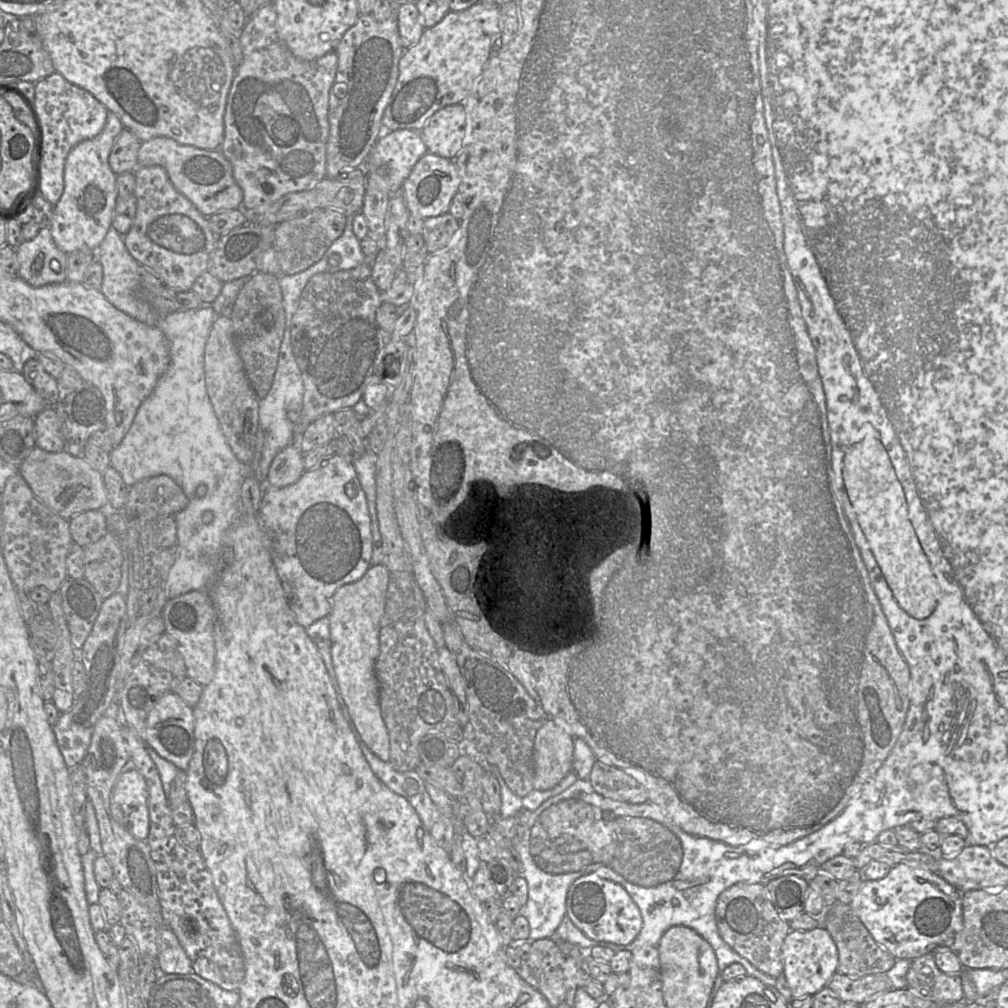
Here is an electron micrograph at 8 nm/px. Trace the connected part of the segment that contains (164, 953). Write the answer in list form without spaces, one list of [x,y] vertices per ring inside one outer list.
[[[165,927],[161,934],[161,950],[158,955],[159,972],[166,974],[194,973],[190,959],[180,945],[176,935]]]

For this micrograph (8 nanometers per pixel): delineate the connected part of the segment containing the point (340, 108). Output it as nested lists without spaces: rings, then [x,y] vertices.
[[[395,7],[395,12],[385,21],[377,21],[371,14],[368,15],[360,15],[357,22],[351,27],[349,28],[345,34],[343,35],[342,39],[340,40],[340,42],[338,43],[338,45],[335,48],[335,52],[337,53],[337,57],[338,57],[338,66],[337,66],[337,72],[336,72],[336,77],[335,77],[335,81],[334,84],[330,90],[329,93],[329,110],[328,110],[328,120],[329,120],[329,137],[328,137],[328,142],[327,142],[327,159],[326,159],[326,177],[329,178],[335,178],[337,176],[339,176],[341,173],[343,173],[344,171],[347,171],[349,169],[352,168],[363,168],[364,163],[366,162],[367,158],[369,157],[374,145],[376,144],[377,140],[379,139],[379,137],[384,134],[384,129],[383,129],[383,125],[382,125],[382,117],[383,117],[383,113],[384,110],[391,98],[391,95],[396,87],[397,84],[397,80],[398,80],[398,76],[399,76],[399,61],[401,59],[401,57],[403,56],[405,49],[402,45],[401,42],[401,38],[399,35],[399,30],[398,30],[398,19],[397,19],[397,14],[396,14],[396,7]]]

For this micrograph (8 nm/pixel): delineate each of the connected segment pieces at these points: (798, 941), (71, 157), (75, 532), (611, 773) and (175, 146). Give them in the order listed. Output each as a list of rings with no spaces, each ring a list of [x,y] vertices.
[[[823,927],[812,930],[790,930],[782,944],[783,976],[792,996],[801,998],[814,995],[827,986],[831,977],[837,972],[838,950],[830,933]]]
[[[108,112],[102,131],[93,138],[76,144],[68,153],[64,166],[64,190],[53,206],[49,226],[56,246],[70,254],[77,250],[96,250],[112,226],[114,209],[118,197],[116,178],[109,165],[113,143],[124,126],[119,117]]]
[[[88,510],[69,520],[73,542],[81,547],[97,542],[109,532],[107,518],[103,511]]]
[[[596,760],[589,781],[595,791],[605,798],[631,804],[648,802],[645,787],[619,767]]]
[[[158,136],[141,142],[138,151],[138,166],[153,165],[165,168],[174,187],[204,216],[242,206],[243,191],[234,179],[231,163],[219,150],[184,145],[171,138]]]

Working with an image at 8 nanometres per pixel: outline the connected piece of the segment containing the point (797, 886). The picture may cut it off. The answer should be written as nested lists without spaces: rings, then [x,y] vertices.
[[[786,875],[769,881],[765,886],[770,901],[783,920],[791,922],[804,912],[809,879]]]

